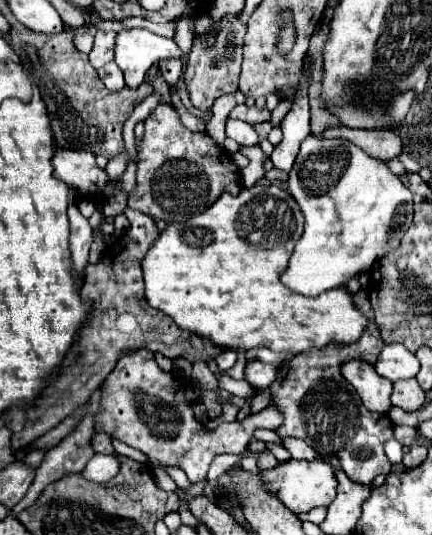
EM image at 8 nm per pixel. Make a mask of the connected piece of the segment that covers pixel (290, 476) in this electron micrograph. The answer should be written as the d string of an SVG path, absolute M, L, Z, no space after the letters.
M288 460L284 464L278 466L278 472L274 472L274 480L266 482L270 490L274 490L274 494L278 494L278 498L286 504L286 508L290 508L292 512L308 512L316 506L330 506L336 498L336 488L338 488L338 480L336 480L336 472L330 464L322 462L322 460Z

